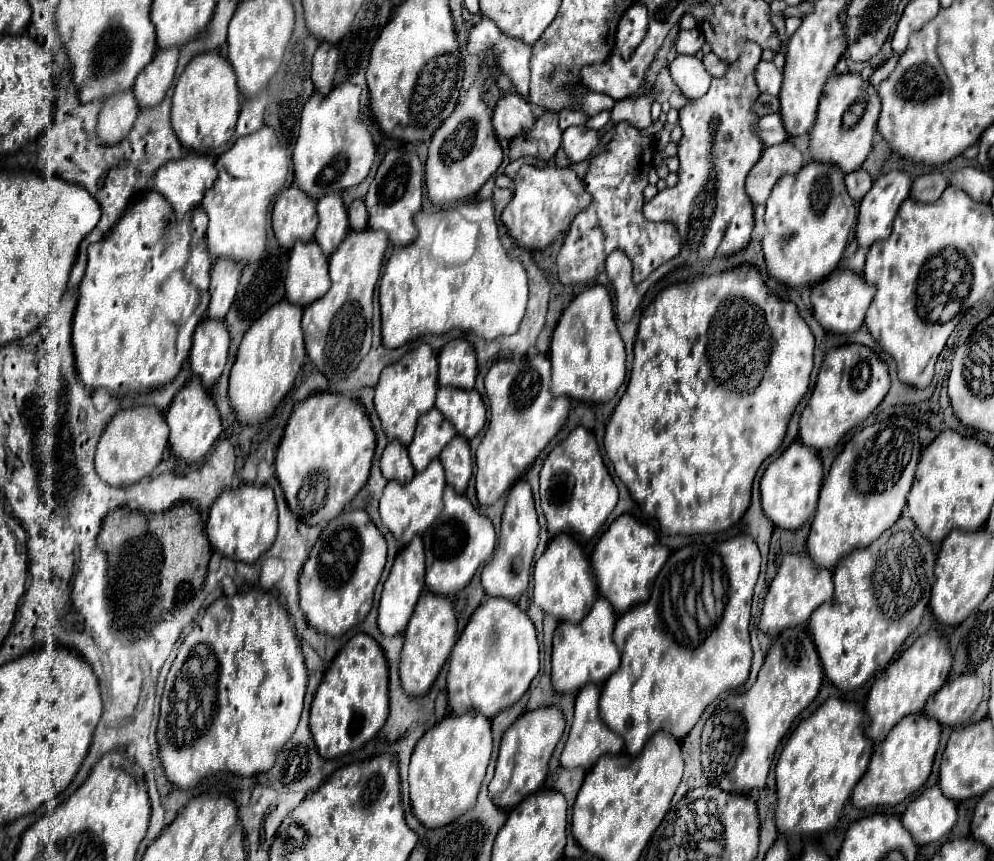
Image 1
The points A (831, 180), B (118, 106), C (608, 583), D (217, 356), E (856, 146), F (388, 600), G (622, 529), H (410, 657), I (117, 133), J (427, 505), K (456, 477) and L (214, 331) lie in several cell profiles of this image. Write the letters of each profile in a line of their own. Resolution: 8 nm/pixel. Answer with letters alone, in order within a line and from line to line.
A
B I
C G
D L
E
F
H
J
K

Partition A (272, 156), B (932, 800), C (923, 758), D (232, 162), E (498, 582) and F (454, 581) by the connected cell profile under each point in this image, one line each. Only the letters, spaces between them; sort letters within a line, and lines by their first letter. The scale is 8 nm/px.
A D
B
C
E
F

